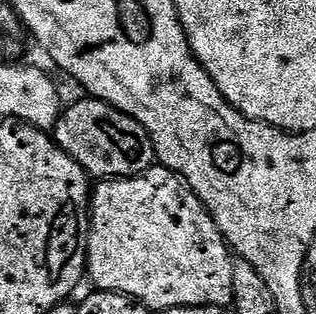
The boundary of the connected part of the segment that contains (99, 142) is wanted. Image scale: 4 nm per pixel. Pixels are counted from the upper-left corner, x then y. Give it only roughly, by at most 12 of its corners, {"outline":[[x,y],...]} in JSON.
{"outline":[[99,99],[59,116],[53,138],[100,180],[156,162],[146,129]]}

